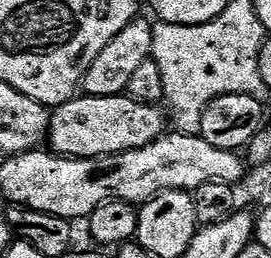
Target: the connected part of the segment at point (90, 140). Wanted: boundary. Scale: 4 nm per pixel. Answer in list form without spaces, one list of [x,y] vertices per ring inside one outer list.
[[[77,95],[65,105],[55,106],[51,110],[50,149],[62,157],[109,157],[115,153],[134,151],[165,136],[164,117],[166,121],[165,110],[159,104],[136,101],[127,95]]]

